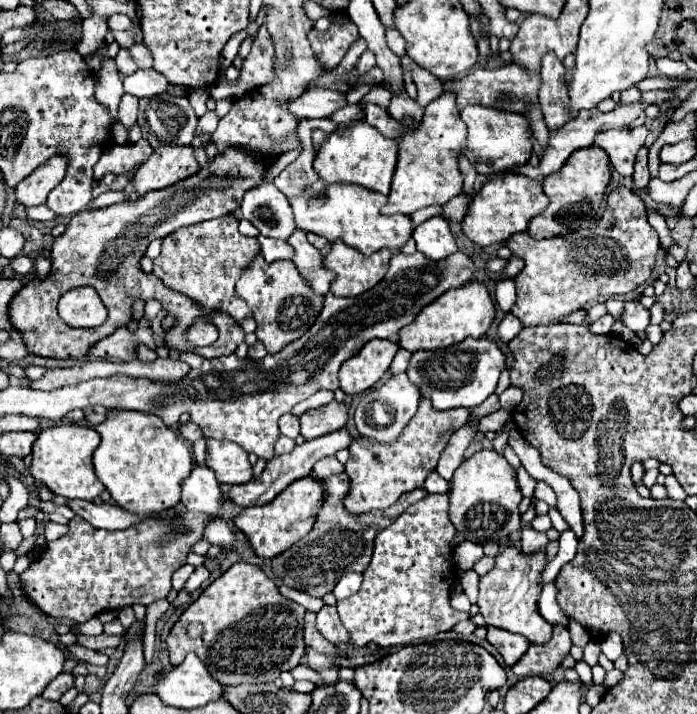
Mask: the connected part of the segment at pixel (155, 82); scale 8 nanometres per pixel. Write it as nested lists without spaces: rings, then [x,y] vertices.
[[[138,69],[134,75],[124,79],[124,91],[134,97],[156,97],[164,93],[168,81],[164,81],[162,73],[154,69]]]

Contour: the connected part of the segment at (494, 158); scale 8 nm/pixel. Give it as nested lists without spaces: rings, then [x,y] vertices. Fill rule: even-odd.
[[[468,105],[462,109],[460,115],[462,121],[468,125],[464,155],[478,173],[492,175],[492,173],[508,171],[512,169],[512,165],[520,165],[520,161],[528,161],[532,143],[530,143],[530,125],[524,115],[494,107],[484,107],[484,105]]]

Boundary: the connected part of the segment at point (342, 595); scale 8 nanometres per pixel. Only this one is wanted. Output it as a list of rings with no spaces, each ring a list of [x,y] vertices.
[[[346,573],[338,581],[338,585],[334,589],[334,597],[336,599],[346,599],[346,597],[354,595],[360,589],[360,585],[362,585],[362,573]]]

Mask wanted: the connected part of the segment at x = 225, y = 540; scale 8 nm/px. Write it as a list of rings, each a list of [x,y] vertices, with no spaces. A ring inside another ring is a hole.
[[[214,519],[204,531],[204,539],[208,539],[212,545],[226,547],[234,541],[234,533],[230,531],[230,527],[222,519]]]

